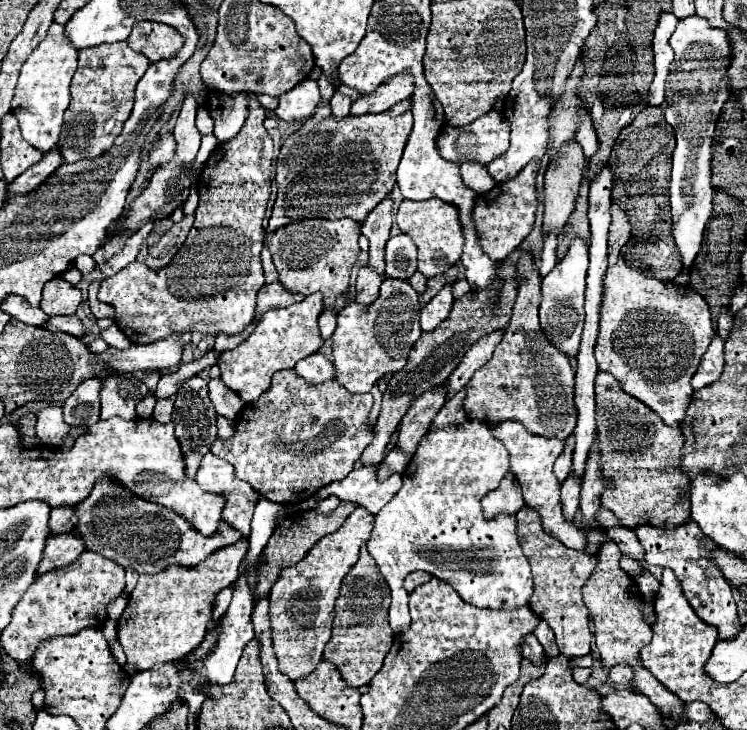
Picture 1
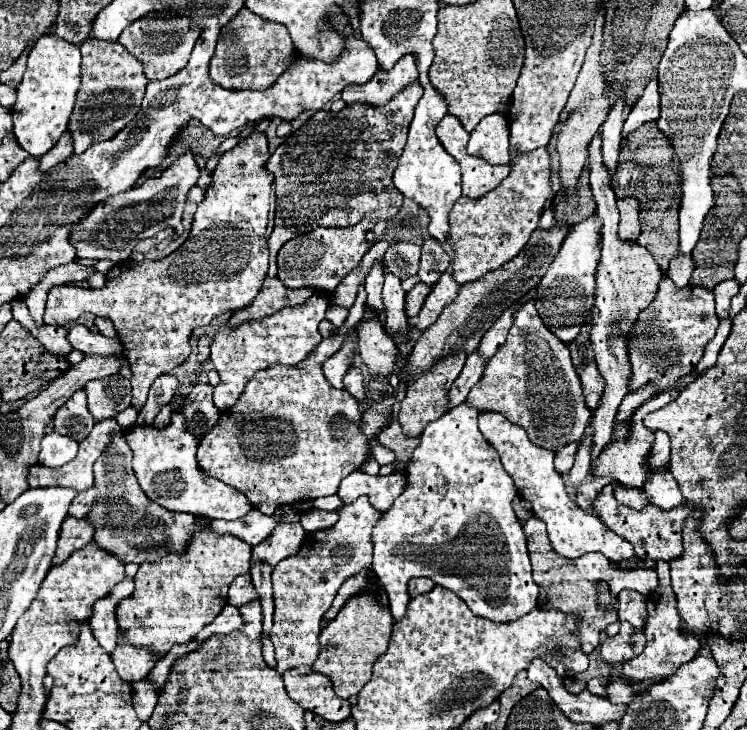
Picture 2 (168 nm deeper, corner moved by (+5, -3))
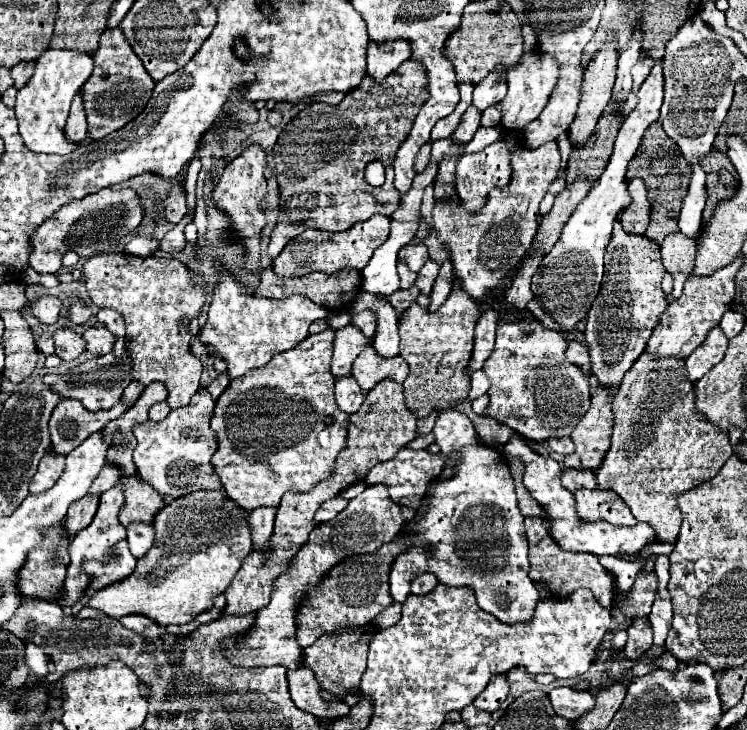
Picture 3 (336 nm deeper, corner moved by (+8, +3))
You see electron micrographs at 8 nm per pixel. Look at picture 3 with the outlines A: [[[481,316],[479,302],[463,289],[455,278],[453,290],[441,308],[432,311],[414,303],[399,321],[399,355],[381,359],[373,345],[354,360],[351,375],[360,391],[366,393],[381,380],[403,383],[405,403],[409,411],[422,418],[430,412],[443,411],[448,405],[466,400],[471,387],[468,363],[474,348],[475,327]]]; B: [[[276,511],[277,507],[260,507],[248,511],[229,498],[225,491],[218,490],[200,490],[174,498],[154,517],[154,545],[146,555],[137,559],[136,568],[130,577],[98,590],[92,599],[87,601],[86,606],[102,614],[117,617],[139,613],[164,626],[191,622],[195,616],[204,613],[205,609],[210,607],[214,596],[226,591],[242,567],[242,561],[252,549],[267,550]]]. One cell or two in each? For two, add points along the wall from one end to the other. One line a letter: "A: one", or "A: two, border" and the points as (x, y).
A: two, border (398, 355), (408, 367), (407, 378), (402, 382)
B: two, border (251, 511), (247, 521), (250, 529), (251, 546), (253, 548)

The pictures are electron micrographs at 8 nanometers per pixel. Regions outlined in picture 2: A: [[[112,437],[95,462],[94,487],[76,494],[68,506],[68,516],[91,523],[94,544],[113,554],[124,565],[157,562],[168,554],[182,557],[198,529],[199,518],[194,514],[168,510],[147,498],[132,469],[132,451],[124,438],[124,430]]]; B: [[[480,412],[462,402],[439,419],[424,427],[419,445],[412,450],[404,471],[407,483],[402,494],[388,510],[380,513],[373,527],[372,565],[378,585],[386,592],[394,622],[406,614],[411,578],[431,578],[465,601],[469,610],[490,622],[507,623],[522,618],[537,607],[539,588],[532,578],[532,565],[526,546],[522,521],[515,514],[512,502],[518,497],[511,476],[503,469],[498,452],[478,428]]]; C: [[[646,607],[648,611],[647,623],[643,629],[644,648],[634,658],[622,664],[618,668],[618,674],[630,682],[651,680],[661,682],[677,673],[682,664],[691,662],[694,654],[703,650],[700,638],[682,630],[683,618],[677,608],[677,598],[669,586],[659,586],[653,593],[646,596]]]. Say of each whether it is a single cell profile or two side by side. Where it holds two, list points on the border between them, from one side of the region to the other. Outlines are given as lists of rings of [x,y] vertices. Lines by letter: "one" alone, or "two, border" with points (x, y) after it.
A: two, border (94, 487), (95, 499), (86, 514), (86, 518)
B: one
C: one

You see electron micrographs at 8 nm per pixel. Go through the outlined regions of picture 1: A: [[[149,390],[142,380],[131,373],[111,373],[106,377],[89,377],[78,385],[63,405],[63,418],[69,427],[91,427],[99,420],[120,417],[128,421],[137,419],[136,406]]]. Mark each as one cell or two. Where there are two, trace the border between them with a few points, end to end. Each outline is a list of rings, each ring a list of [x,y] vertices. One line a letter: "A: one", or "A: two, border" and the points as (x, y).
A: two, border (101, 378), (98, 395), (100, 419)

